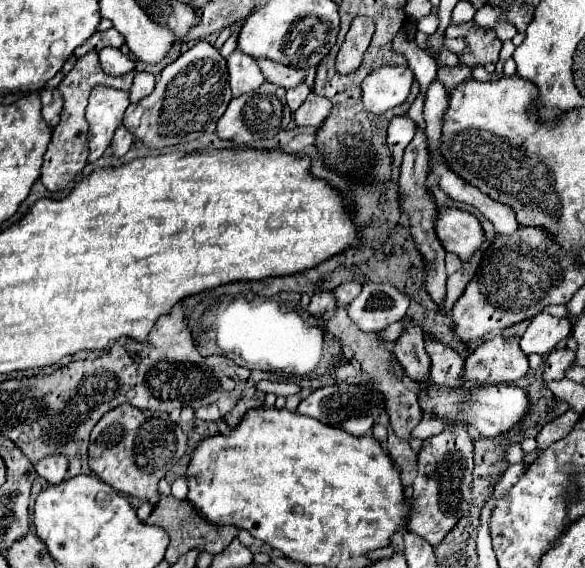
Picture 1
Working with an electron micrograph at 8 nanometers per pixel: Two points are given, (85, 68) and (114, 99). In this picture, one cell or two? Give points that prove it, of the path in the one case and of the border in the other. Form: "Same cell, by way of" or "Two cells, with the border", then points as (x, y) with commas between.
Two cells, with the border (88, 162), (90, 150), (87, 142), (88, 122), (86, 119), (86, 107), (88, 106), (91, 90), (95, 86), (103, 85), (130, 91)

